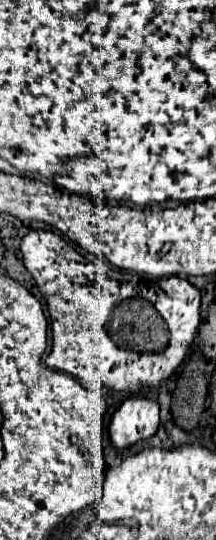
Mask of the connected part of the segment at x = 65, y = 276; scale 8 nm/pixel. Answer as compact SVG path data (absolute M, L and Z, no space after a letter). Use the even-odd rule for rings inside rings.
M30 230L22 238L20 250L26 270L34 276L36 286L46 300L43 309L49 325L42 362L46 359L48 368L66 372L84 382L100 382L114 390L130 390L136 394L146 386L162 384L192 350L192 342L200 324L200 292L186 278L170 276L160 280L124 280L124 272L120 272L120 268L112 268L106 262L96 264L84 258L52 230ZM144 298L148 298L154 306ZM110 320L118 342L114 342L112 334L108 332Z

